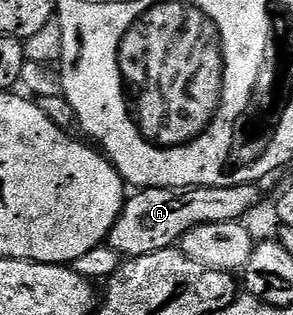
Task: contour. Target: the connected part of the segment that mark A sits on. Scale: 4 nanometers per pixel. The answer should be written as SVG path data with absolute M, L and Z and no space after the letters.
M233 182L230 186L217 188L142 188L133 191L125 199L118 222L110 230L106 243L124 258L166 250L179 245L186 230L194 230L194 226L243 221L244 215L260 200L260 192L256 188L259 187L255 183Z

